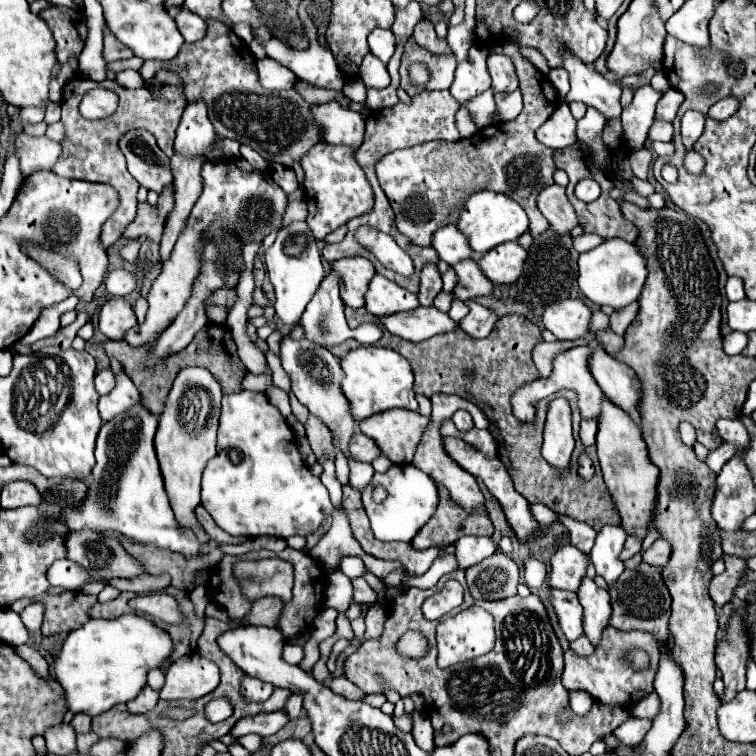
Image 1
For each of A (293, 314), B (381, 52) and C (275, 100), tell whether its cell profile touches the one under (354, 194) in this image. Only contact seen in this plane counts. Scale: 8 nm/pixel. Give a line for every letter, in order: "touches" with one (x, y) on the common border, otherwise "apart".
A: touches (311, 231)
B: apart
C: touches (310, 149)

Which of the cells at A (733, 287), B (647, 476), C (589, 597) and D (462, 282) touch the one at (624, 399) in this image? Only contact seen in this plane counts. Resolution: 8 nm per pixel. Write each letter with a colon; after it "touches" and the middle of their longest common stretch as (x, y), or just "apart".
A: apart
B: touches (618, 406)
C: apart
D: apart

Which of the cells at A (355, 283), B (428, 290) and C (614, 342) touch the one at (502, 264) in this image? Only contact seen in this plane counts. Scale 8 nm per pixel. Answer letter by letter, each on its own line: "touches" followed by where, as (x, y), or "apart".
A: apart
B: apart
C: apart

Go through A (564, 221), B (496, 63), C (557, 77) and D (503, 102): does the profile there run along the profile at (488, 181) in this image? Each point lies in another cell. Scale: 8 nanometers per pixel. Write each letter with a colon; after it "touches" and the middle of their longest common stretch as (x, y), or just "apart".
A: touches (538, 206)
B: touches (512, 63)
C: touches (553, 87)
D: touches (521, 109)

